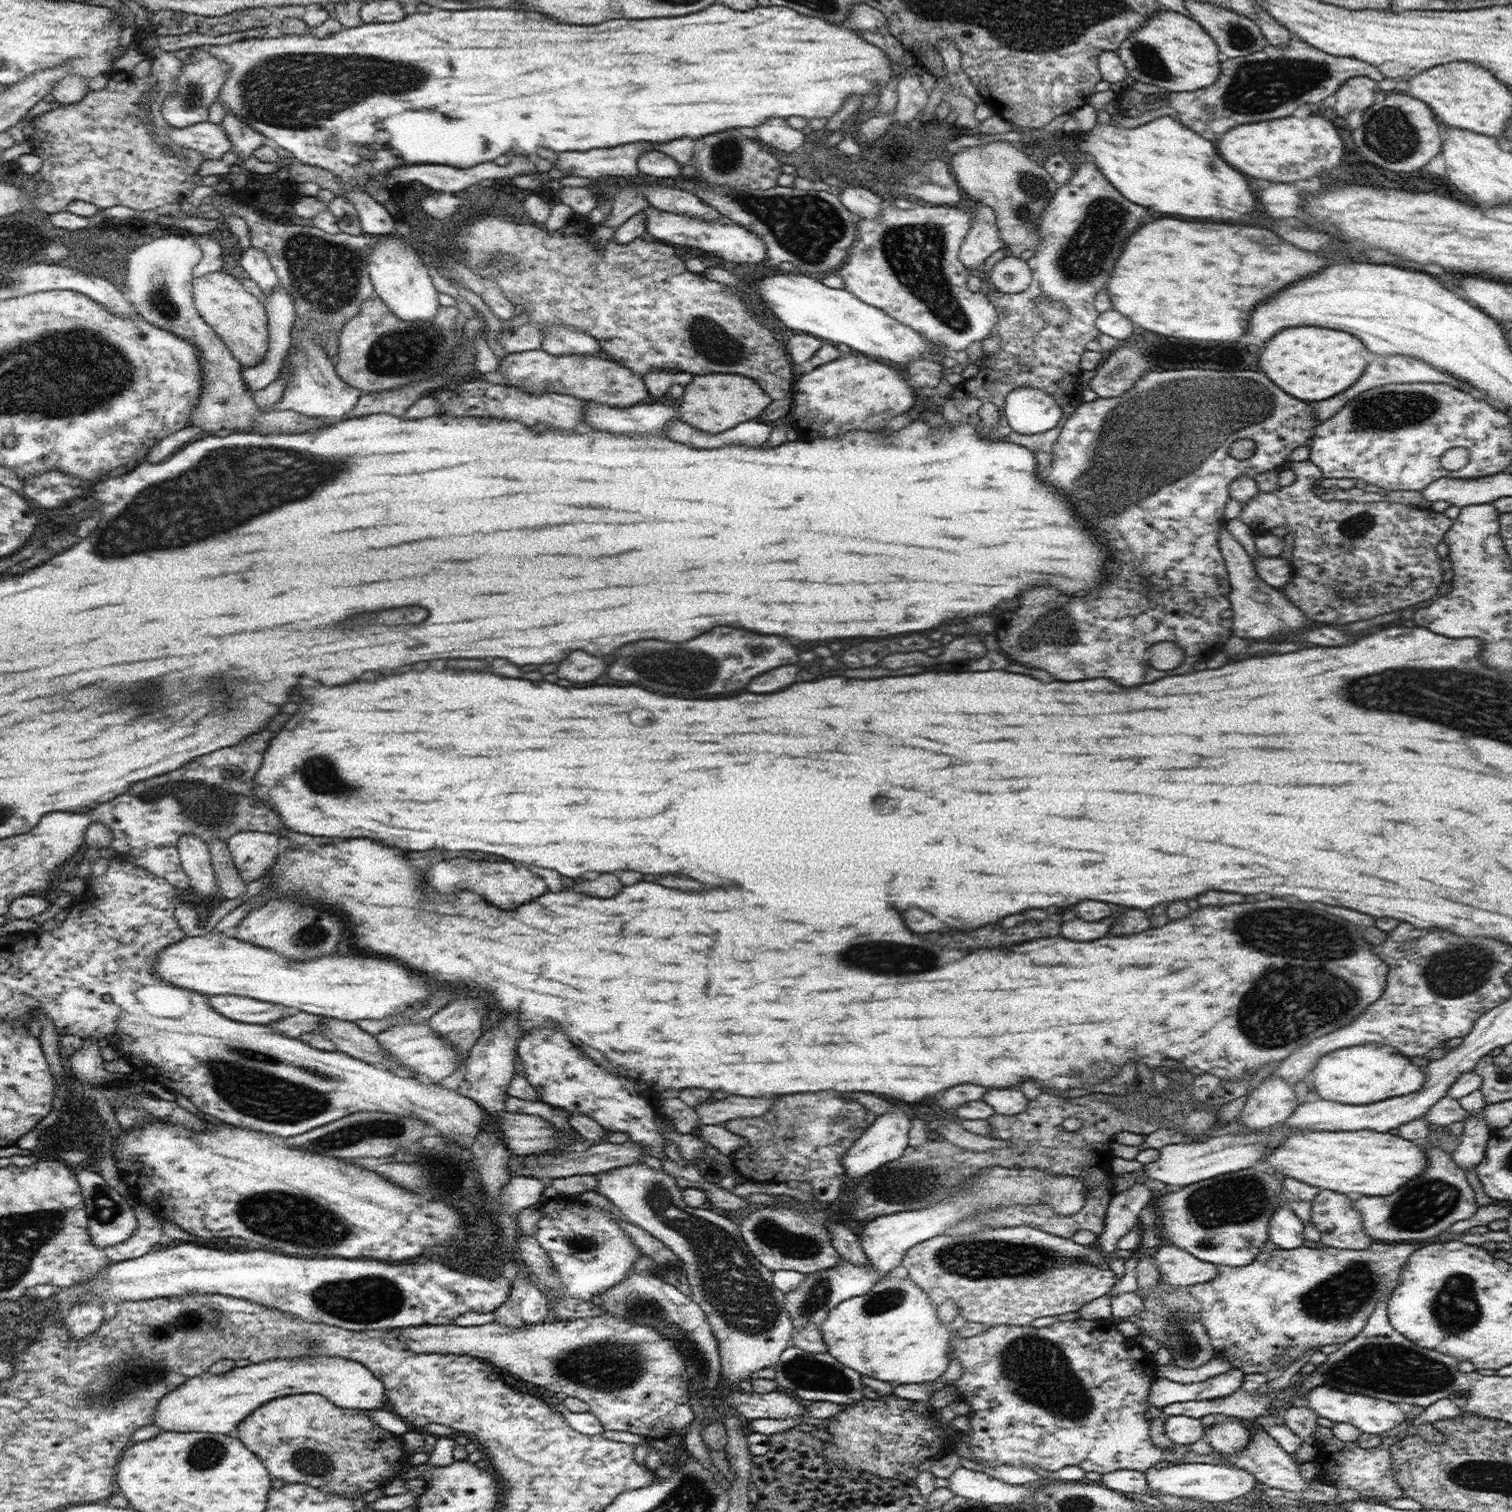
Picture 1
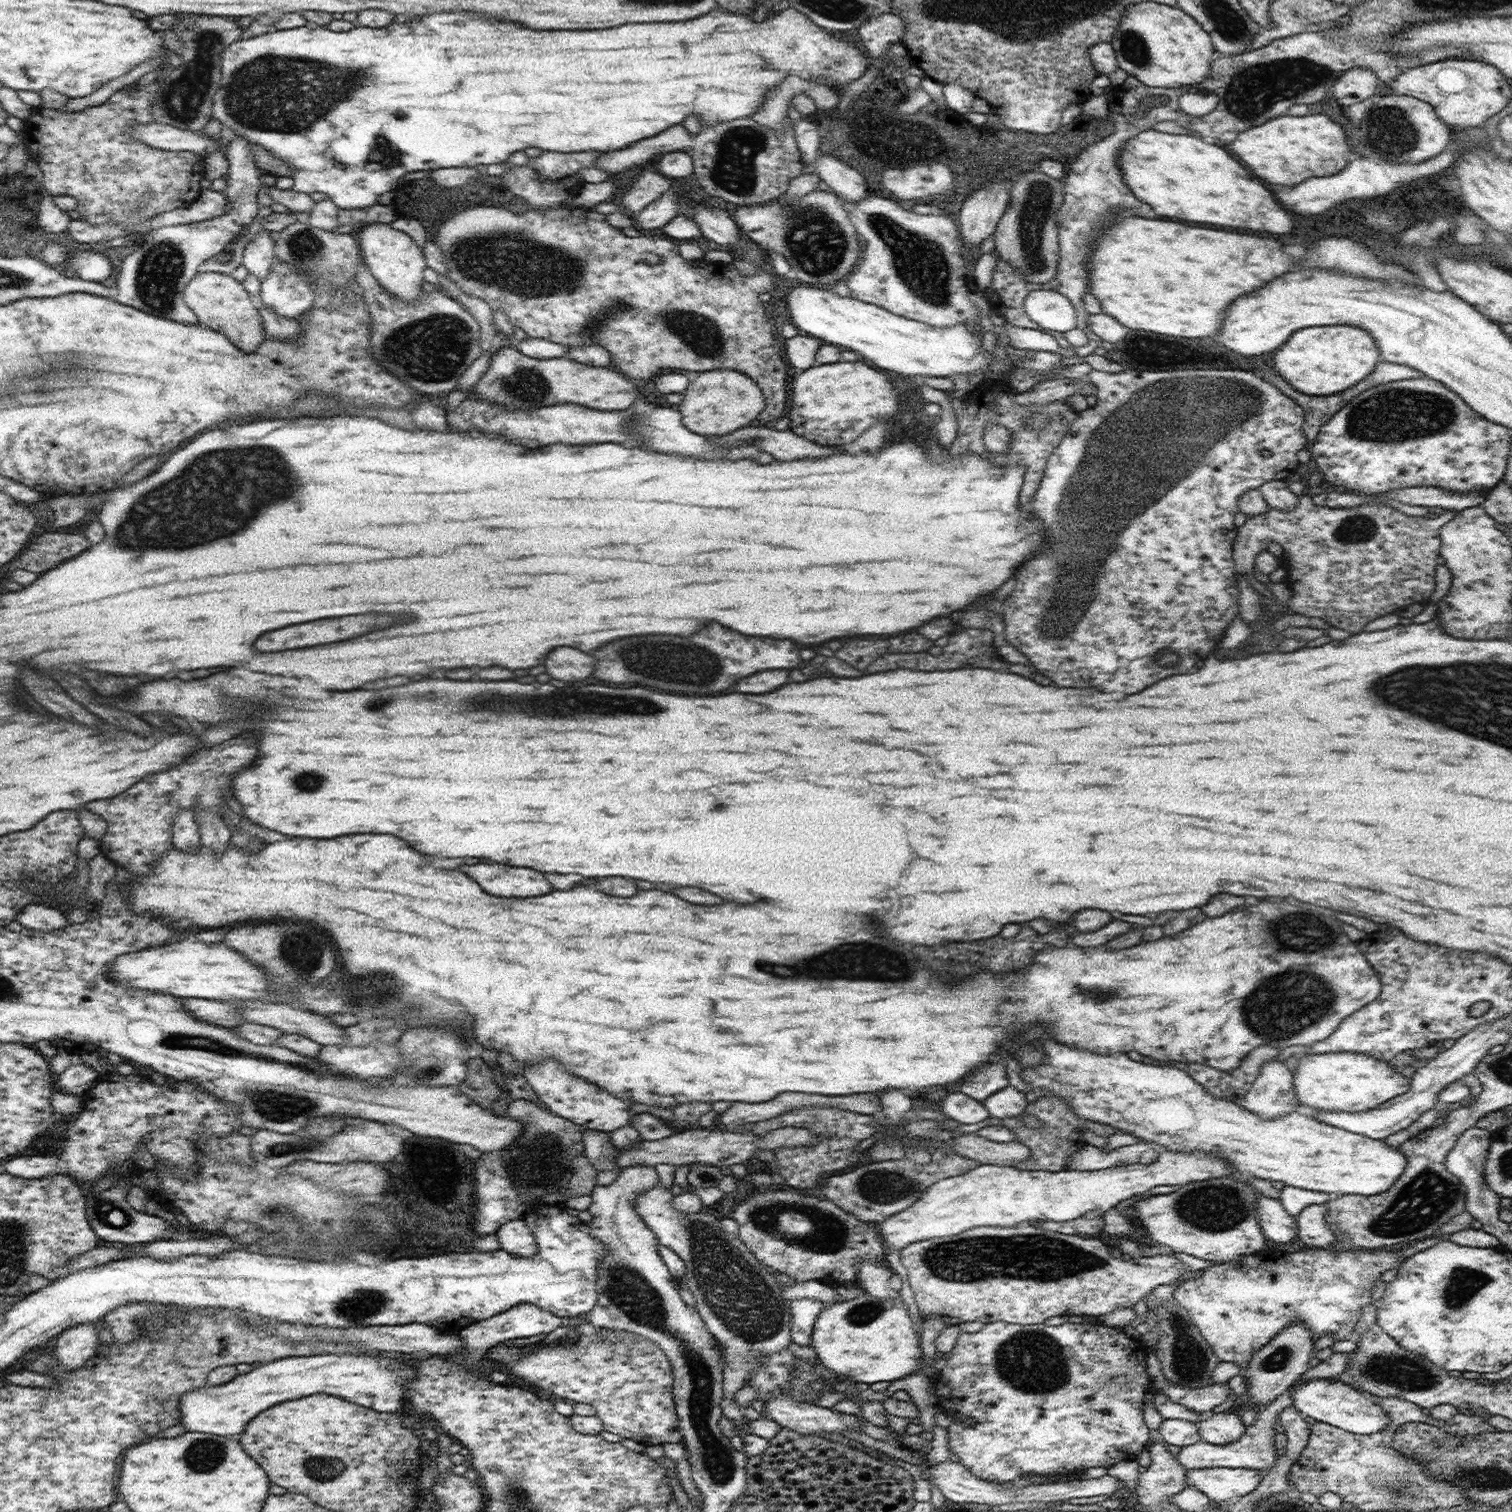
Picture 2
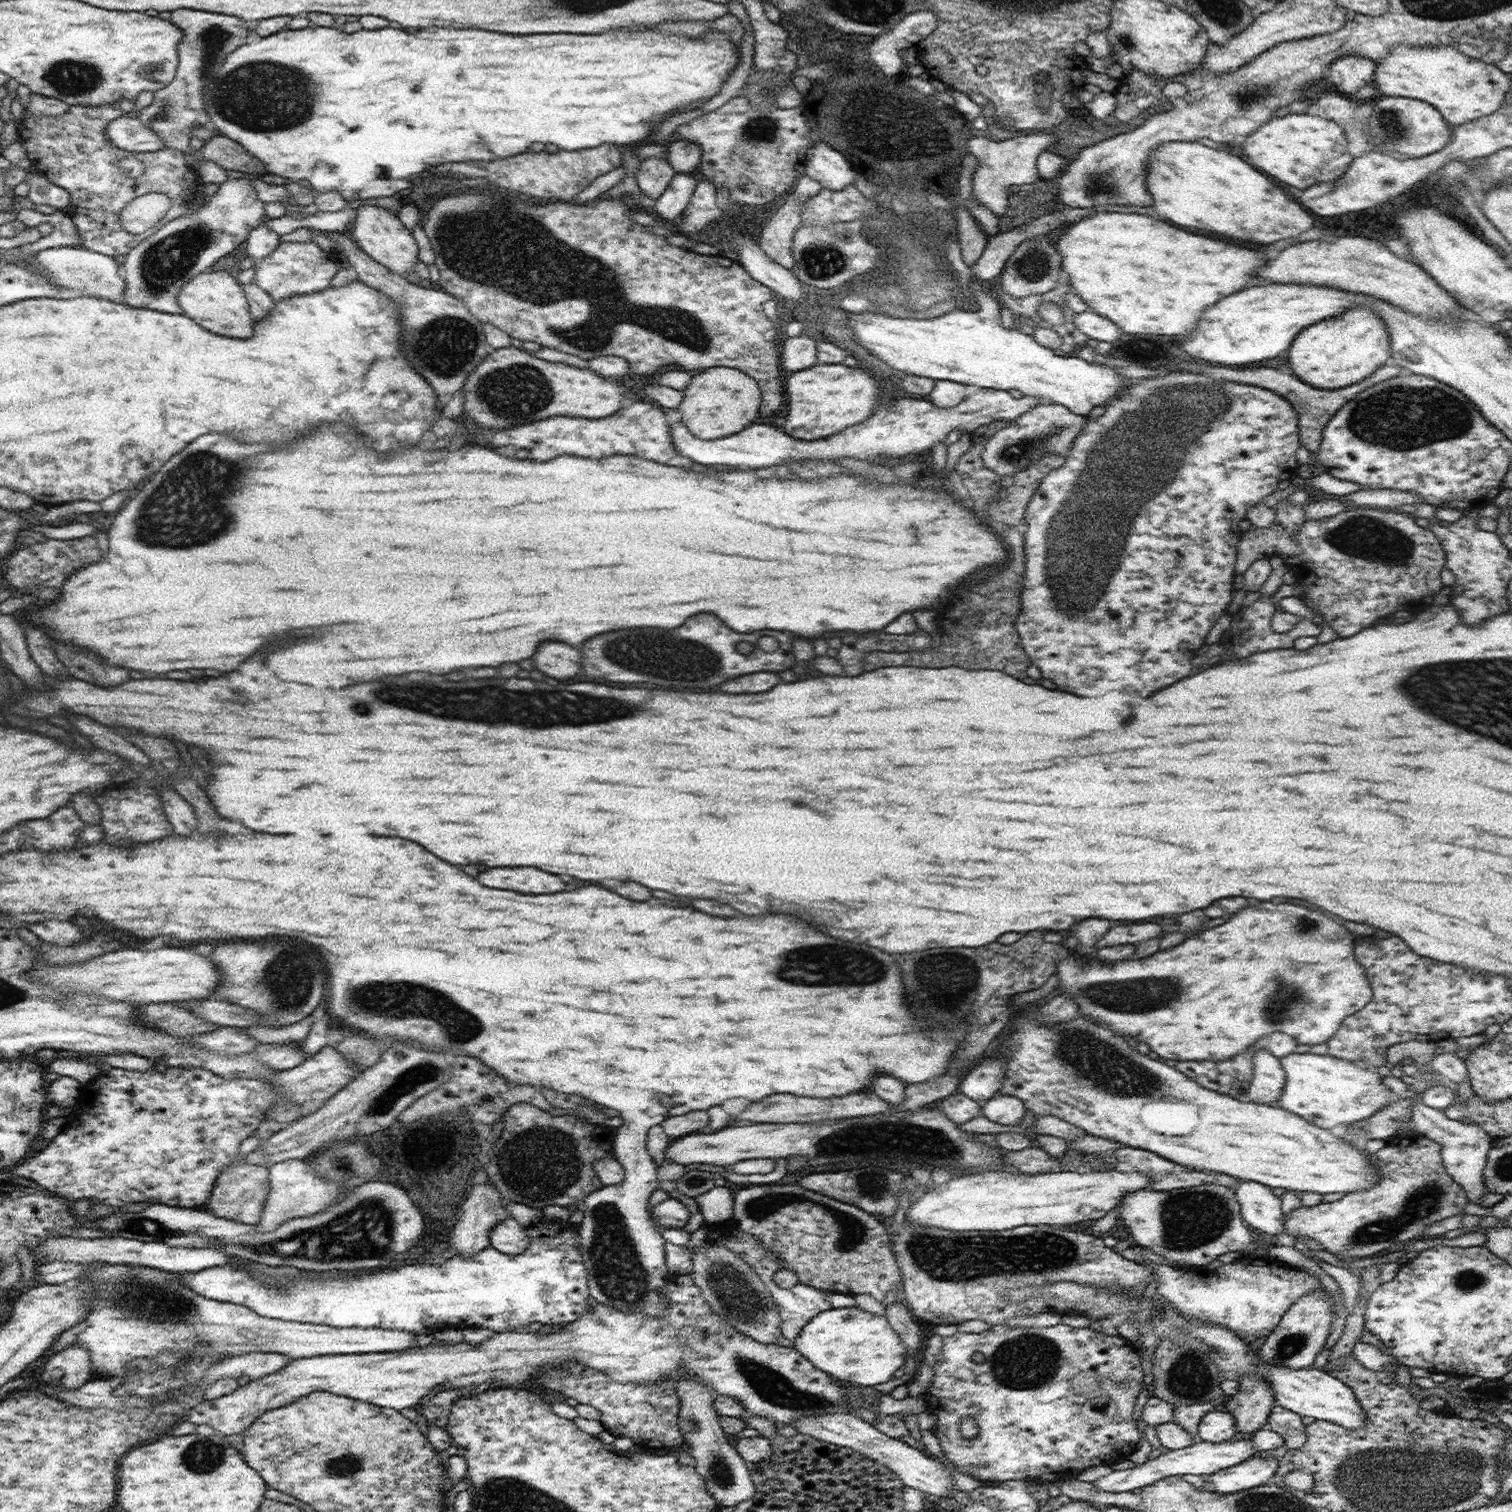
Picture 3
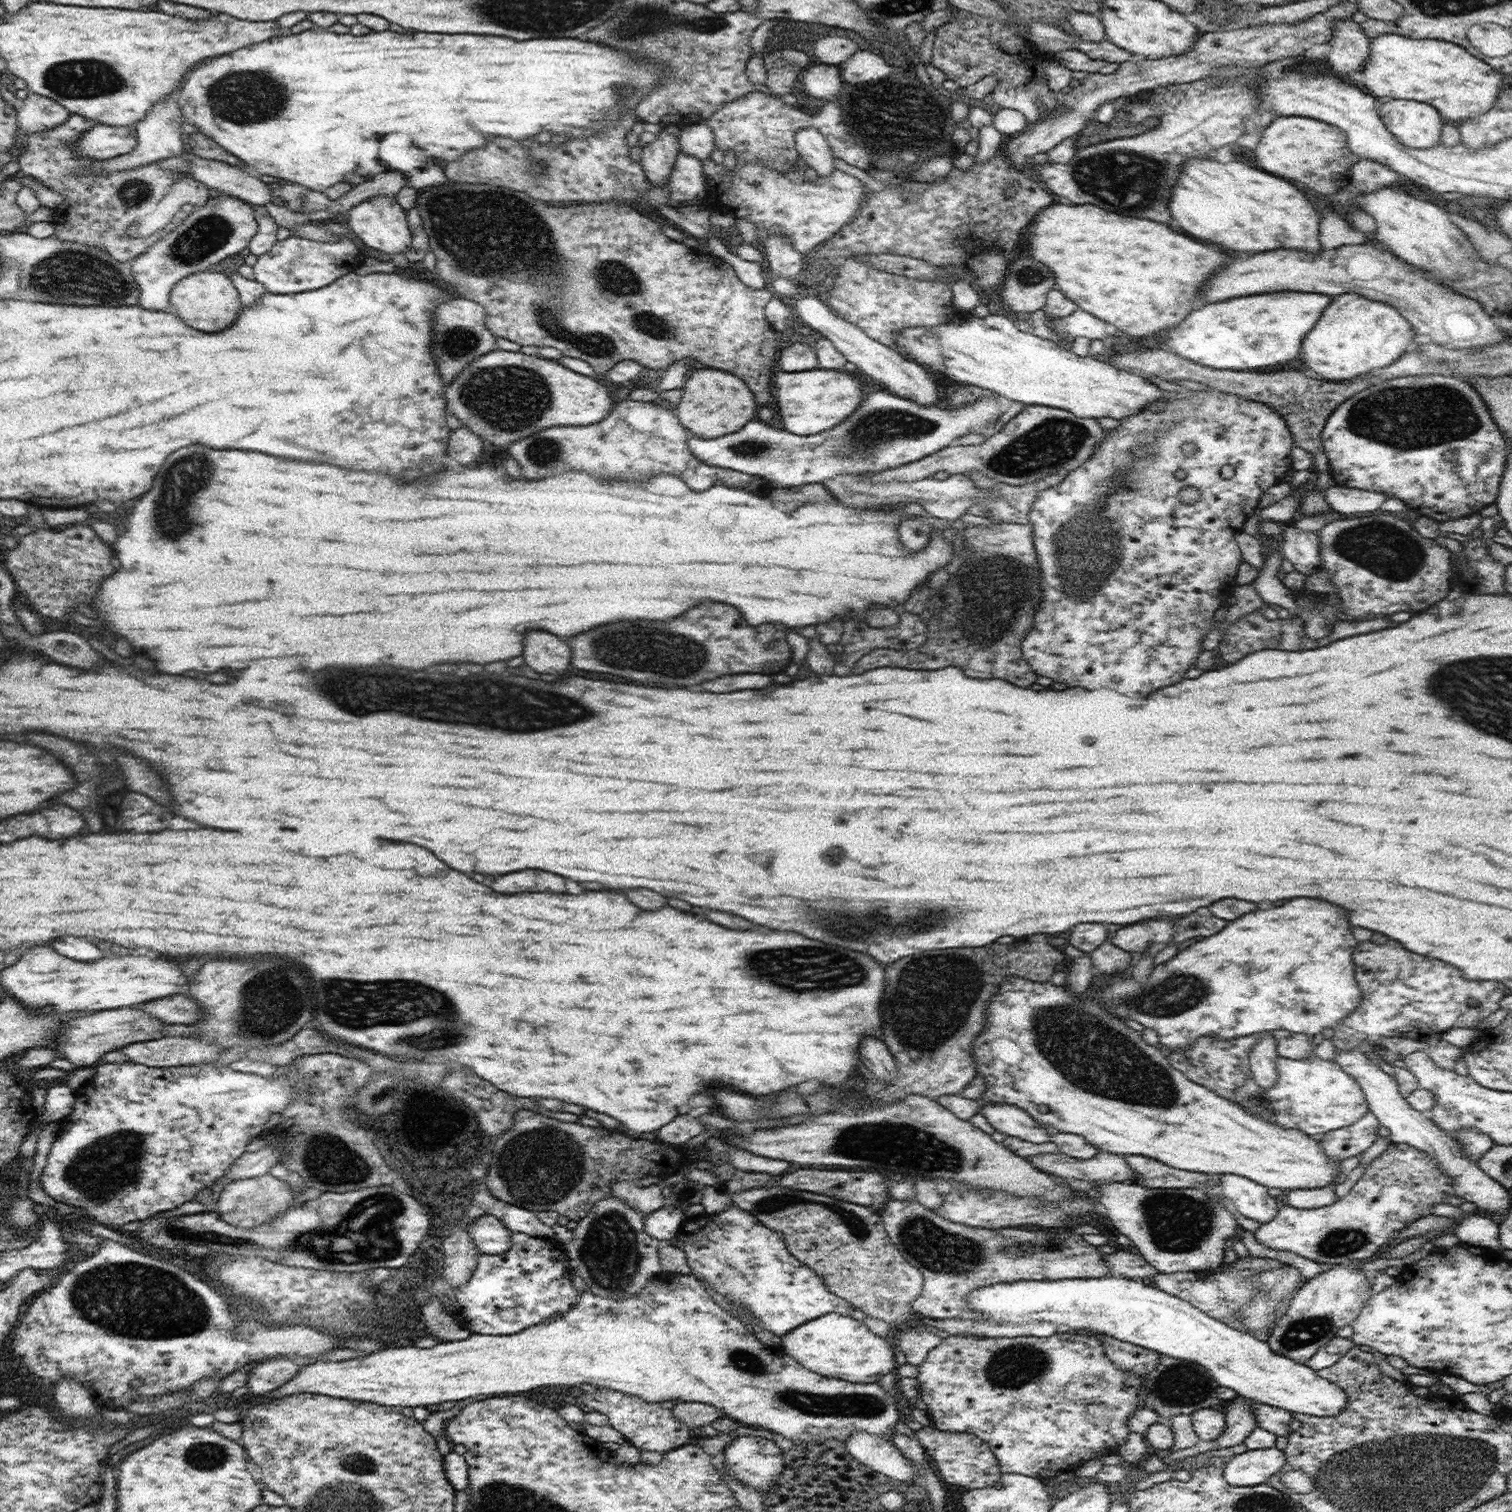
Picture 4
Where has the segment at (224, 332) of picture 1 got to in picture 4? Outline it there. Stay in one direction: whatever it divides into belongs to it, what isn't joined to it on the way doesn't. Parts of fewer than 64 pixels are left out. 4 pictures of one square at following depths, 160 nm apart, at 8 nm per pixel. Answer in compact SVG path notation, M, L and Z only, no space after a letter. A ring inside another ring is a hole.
M200 271L186 276L175 284L170 293L170 304L176 314L190 326L202 332L220 332L238 319L243 306L237 288L229 275L220 272Z

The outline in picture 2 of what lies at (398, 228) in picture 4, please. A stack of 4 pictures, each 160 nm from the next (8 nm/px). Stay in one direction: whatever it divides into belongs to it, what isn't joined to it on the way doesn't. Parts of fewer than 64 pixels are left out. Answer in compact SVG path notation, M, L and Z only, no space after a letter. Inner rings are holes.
M372 223L366 225L361 232L355 234L357 243L363 254L363 262L368 265L374 278L398 299L415 302L423 293L424 270L427 268L423 250L416 241L405 232L395 229L392 225Z

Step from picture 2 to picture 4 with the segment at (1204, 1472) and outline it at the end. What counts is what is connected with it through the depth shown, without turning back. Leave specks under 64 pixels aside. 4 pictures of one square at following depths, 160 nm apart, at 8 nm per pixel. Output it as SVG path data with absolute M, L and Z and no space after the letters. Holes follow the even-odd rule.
M1277 1447L1247 1450L1234 1455L1223 1467L1224 1478L1234 1486L1256 1487L1275 1476L1286 1464L1286 1455Z

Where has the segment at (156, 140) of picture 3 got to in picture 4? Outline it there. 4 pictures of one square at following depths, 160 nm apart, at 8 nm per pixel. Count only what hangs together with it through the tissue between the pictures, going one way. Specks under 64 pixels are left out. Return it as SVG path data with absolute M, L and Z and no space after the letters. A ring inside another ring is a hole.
M96 124L73 144L73 148L82 156L89 156L98 161L126 154L137 147L139 135L139 132L132 134L130 128Z

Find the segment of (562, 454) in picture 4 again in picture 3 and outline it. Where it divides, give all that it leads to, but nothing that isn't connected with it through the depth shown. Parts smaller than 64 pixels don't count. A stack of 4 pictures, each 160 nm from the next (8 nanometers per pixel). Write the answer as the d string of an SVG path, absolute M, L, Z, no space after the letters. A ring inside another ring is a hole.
M651 400L637 401L627 408L620 408L603 419L589 419L582 416L551 416L534 424L524 424L518 428L506 428L500 432L490 432L486 440L494 446L516 446L532 452L532 460L552 460L560 454L584 456L592 460L602 460L614 454L632 454L646 460L656 460L660 464L672 464L680 468L692 468L692 472L704 472L708 466L696 464L676 450L671 437L671 428L666 421L665 409L658 410L658 404Z

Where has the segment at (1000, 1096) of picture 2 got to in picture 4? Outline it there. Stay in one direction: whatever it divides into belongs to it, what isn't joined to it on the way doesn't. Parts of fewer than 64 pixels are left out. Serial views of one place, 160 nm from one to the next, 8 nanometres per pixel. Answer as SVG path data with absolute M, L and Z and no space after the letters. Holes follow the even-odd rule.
M984 1104L981 1113L996 1131L1022 1138L1033 1144L1050 1143L1050 1132L1030 1116L1029 1112L1013 1104Z

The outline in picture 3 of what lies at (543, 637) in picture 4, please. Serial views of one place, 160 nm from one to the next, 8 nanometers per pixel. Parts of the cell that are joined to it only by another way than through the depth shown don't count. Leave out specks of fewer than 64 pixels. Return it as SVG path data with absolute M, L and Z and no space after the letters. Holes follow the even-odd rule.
M544 642L534 654L534 662L546 676L570 678L582 668L582 652L562 642Z

